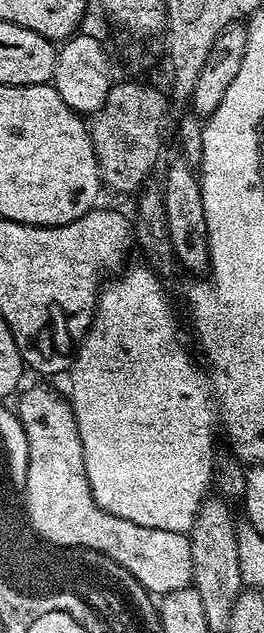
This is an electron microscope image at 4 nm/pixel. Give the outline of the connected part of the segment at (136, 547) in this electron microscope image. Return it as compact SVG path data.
M28 387L17 396L16 414L27 435L30 464L26 474L24 510L29 523L38 526L42 535L59 543L86 543L105 548L130 567L134 575L138 575L138 580L142 579L151 587L154 597L191 586L194 562L189 534L169 527L136 525L100 509L88 485L82 442L69 398L65 394L57 395L50 387Z

